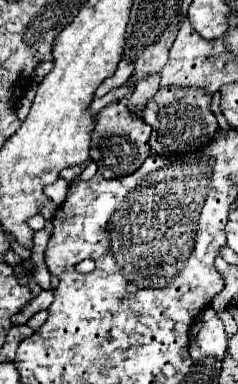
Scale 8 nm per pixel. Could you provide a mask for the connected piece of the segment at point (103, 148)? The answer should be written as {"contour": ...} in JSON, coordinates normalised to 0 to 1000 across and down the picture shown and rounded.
{"contour":[[[479,263],[412,294],[412,315],[387,341],[378,414],[412,430],[412,451],[454,466],[546,456],[630,404],[622,362],[630,362],[630,326],[613,326],[605,310],[580,305],[538,273],[521,273],[513,263]]]}

